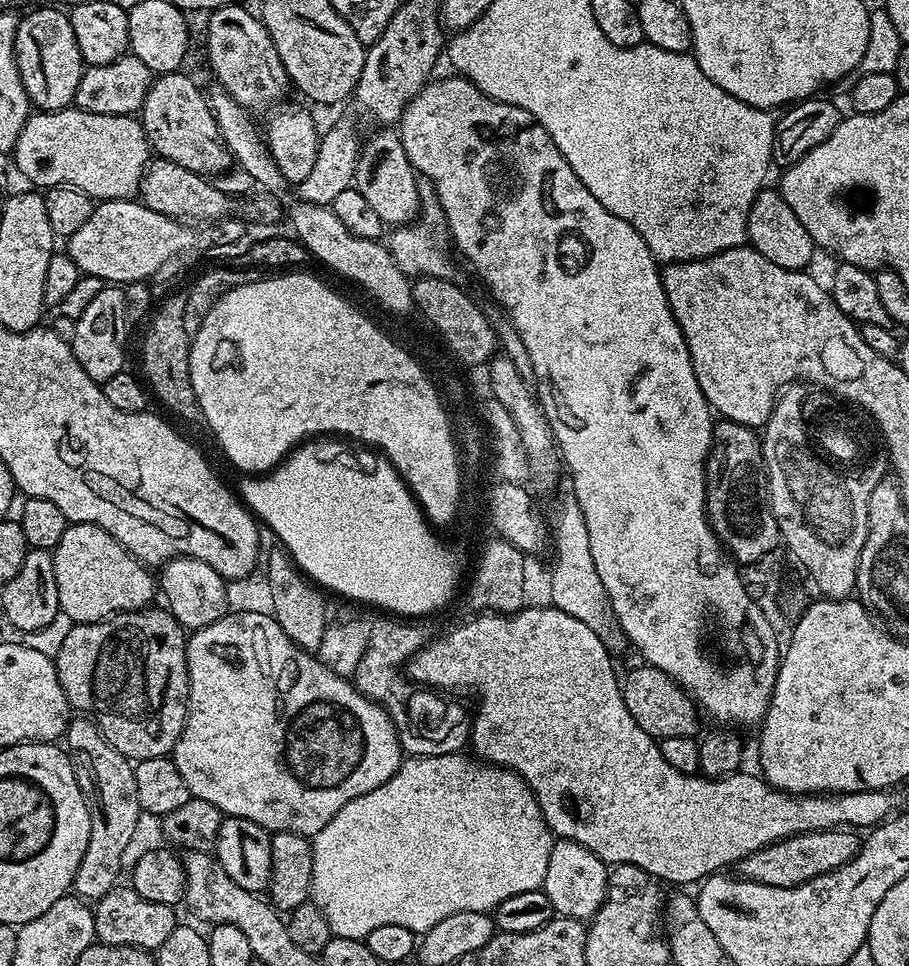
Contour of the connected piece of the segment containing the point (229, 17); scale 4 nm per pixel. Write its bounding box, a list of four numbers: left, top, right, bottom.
[208,2,290,113]

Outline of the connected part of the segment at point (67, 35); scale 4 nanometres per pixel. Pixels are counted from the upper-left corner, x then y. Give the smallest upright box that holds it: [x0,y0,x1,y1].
[14,8,86,112]

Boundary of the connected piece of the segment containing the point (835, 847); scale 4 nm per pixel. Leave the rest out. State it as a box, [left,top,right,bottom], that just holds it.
[738,828,861,887]

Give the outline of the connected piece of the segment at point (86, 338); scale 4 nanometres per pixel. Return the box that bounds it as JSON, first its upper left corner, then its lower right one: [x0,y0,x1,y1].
[70,286,130,382]

